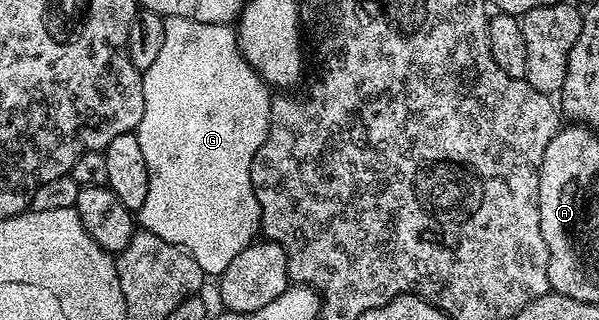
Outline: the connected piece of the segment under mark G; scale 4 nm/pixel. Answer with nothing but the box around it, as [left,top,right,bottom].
[134,17,272,275]

